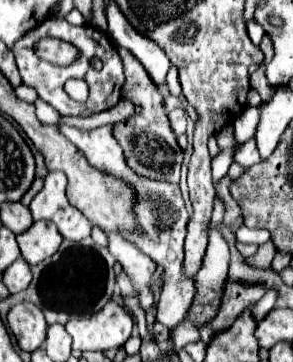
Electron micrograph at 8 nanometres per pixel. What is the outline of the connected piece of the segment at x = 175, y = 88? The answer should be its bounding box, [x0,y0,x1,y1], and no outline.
[167,66,182,97]

